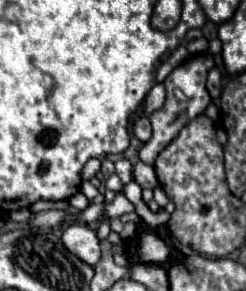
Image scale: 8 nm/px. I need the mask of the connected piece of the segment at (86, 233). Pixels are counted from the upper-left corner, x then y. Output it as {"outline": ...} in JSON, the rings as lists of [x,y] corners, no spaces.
{"outline":[[[72,223],[70,227],[66,227],[66,231],[62,233],[62,241],[66,249],[70,249],[70,253],[82,257],[82,261],[86,261],[88,265],[96,265],[102,257],[96,233],[84,223]]]}

